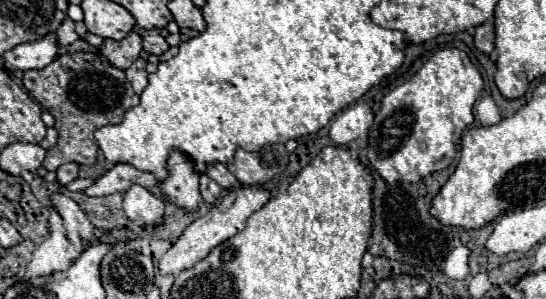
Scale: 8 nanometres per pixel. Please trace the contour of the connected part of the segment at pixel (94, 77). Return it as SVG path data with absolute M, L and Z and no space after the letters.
M80 51L74 55L60 55L44 69L26 71L22 83L26 91L56 119L54 129L58 131L58 143L46 153L42 163L46 171L56 171L68 161L84 165L96 163L98 141L94 139L94 131L102 125L120 123L124 111L140 103L132 85L128 85L124 71L108 65L108 61L104 61L98 53Z

